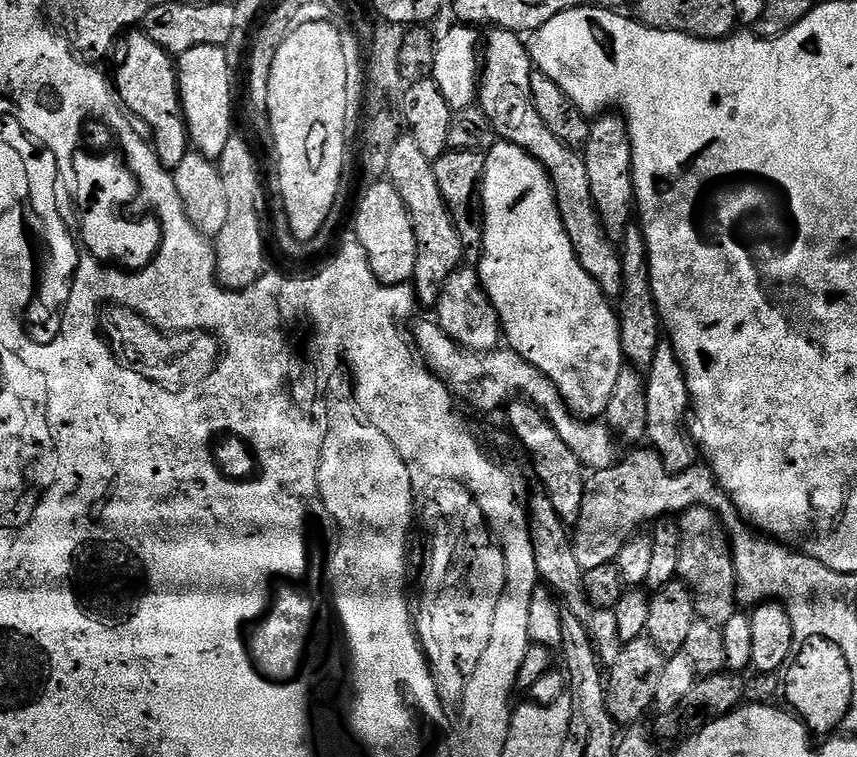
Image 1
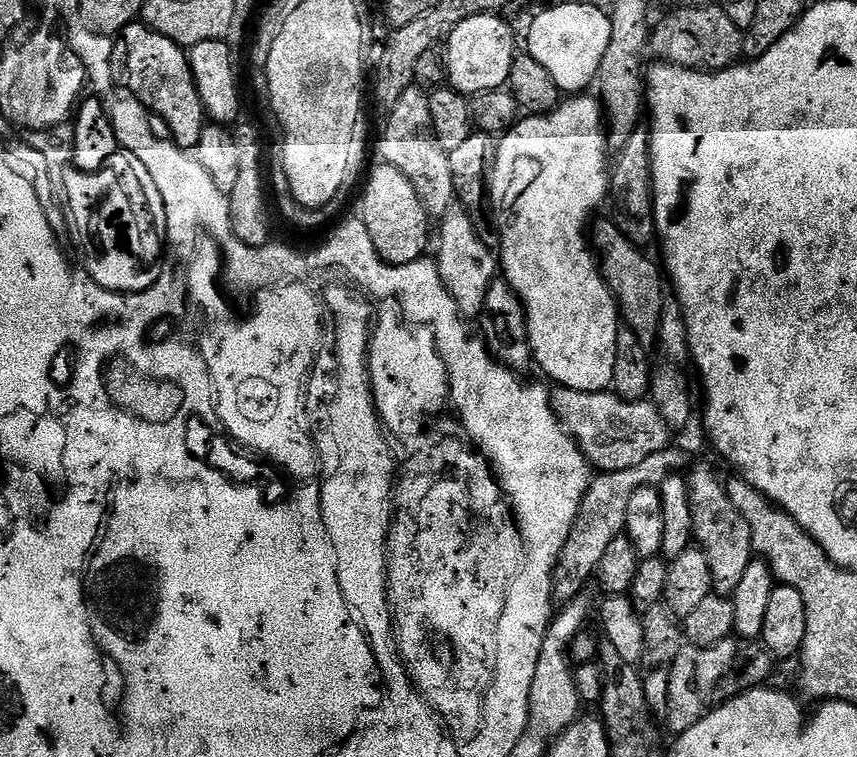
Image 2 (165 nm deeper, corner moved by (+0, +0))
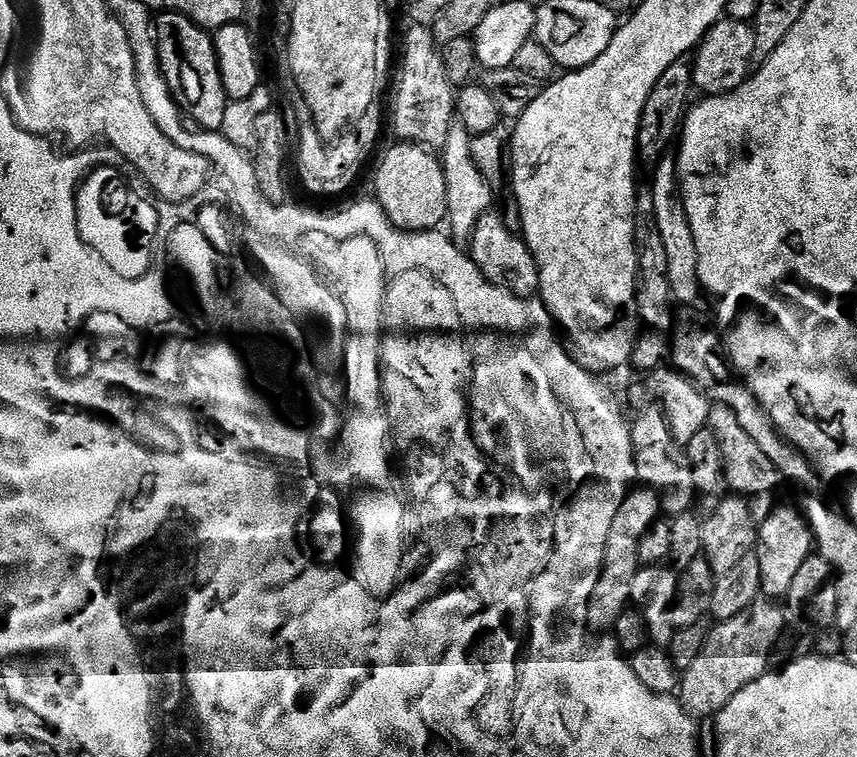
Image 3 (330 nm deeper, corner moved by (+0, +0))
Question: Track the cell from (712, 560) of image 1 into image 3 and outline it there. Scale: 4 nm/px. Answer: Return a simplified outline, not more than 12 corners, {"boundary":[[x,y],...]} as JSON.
{"boundary":[[716,402],[708,427],[722,446],[728,488],[766,519],[779,470],[742,430],[738,414]]}

